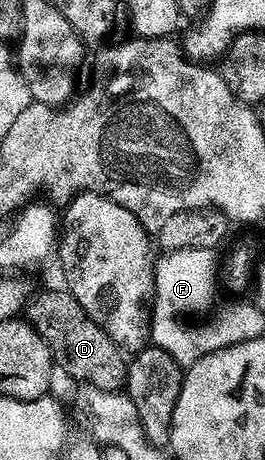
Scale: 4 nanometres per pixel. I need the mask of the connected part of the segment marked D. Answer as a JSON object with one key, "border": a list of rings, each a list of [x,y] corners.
{"border":[[[51,288],[33,295],[26,301],[25,318],[33,326],[52,353],[54,363],[76,381],[91,382],[96,387],[118,390],[128,377],[128,363],[121,348],[103,328],[86,314],[86,310],[64,288]]]}

